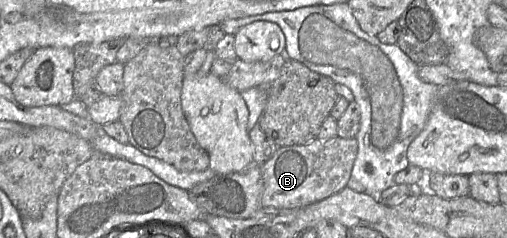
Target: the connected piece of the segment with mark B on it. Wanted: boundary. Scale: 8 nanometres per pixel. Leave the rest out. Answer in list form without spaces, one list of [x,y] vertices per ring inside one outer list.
[[[338,135],[307,144],[279,147],[273,156],[261,164],[263,178],[262,207],[302,208],[323,200],[345,188],[358,152],[354,138]]]

